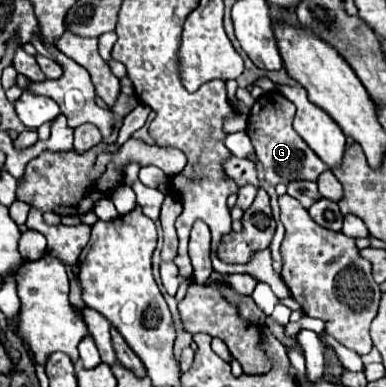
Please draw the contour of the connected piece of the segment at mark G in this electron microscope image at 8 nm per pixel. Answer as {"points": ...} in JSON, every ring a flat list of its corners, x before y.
{"points":[[277,90,267,92,265,96,261,96,249,114,249,126,247,126,247,134,251,138,251,144,255,148,255,154,259,158,259,162,265,168,265,180,269,184,289,184,291,180,317,180,321,172,325,172,329,166,301,140,301,136,293,130,291,122,295,116,295,106]]}

